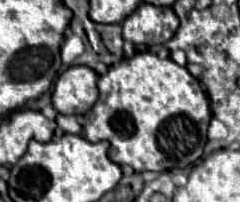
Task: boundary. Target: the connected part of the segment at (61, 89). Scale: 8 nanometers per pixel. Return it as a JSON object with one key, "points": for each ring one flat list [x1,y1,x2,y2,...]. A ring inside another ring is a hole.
{"points":[[85,65,69,67,63,75,59,75,55,83,53,107,63,115,87,113,99,95,97,79,99,75]]}

